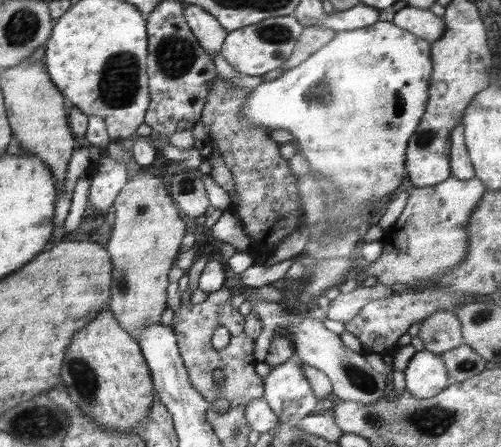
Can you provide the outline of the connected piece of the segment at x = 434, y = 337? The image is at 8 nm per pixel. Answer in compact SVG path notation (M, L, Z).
M453 311L434 312L422 320L417 338L424 342L425 350L440 355L462 345L460 321Z

